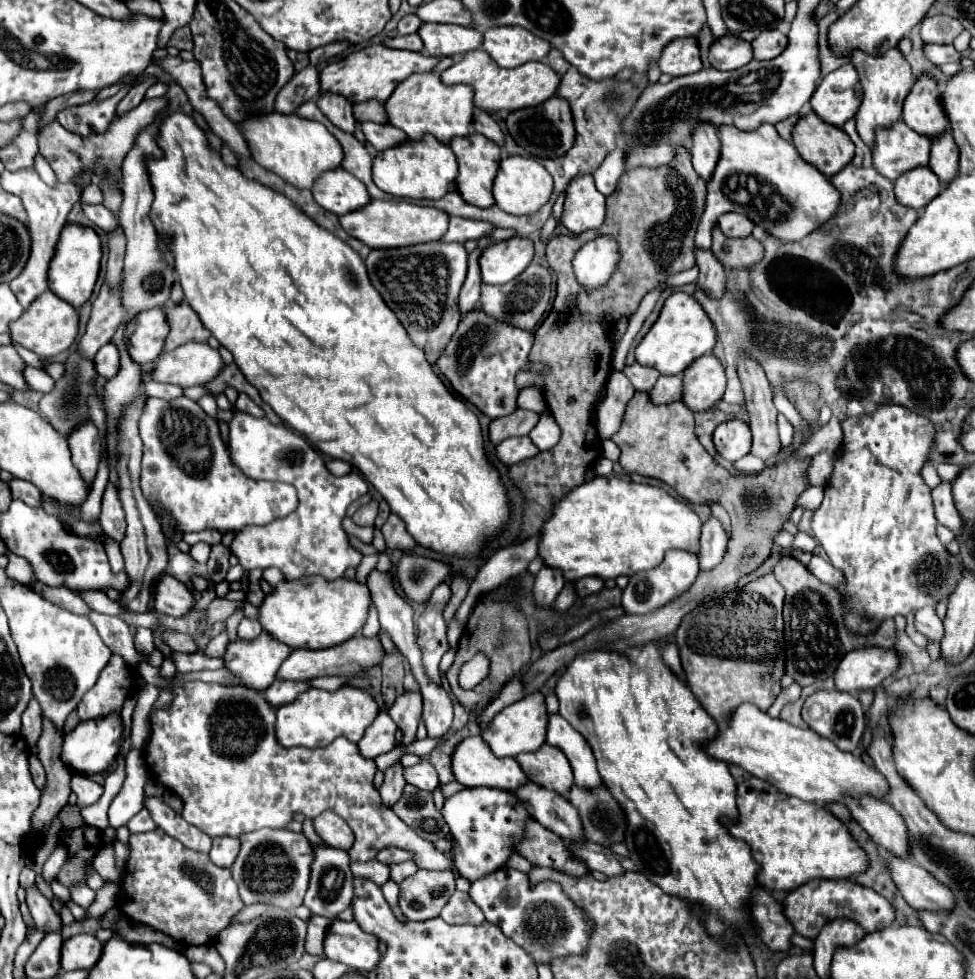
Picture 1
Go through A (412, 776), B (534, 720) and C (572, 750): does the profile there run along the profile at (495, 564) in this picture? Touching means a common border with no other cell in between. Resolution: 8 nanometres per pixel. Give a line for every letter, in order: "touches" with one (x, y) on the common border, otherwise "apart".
A: apart
B: apart
C: apart

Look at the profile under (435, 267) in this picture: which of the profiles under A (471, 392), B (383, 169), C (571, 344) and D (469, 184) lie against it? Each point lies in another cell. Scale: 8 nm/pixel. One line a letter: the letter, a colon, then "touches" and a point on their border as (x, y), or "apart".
A: touches (449, 339)
B: apart
C: apart
D: apart

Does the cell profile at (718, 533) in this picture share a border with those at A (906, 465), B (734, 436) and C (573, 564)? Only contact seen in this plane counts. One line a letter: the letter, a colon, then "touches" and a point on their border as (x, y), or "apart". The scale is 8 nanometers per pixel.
A: apart
B: apart
C: touches (699, 540)

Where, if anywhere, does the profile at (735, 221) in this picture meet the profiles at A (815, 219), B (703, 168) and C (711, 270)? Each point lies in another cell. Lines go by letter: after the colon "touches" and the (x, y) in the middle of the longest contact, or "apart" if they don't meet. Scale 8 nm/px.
A: touches (736, 212)
B: apart
C: apart

